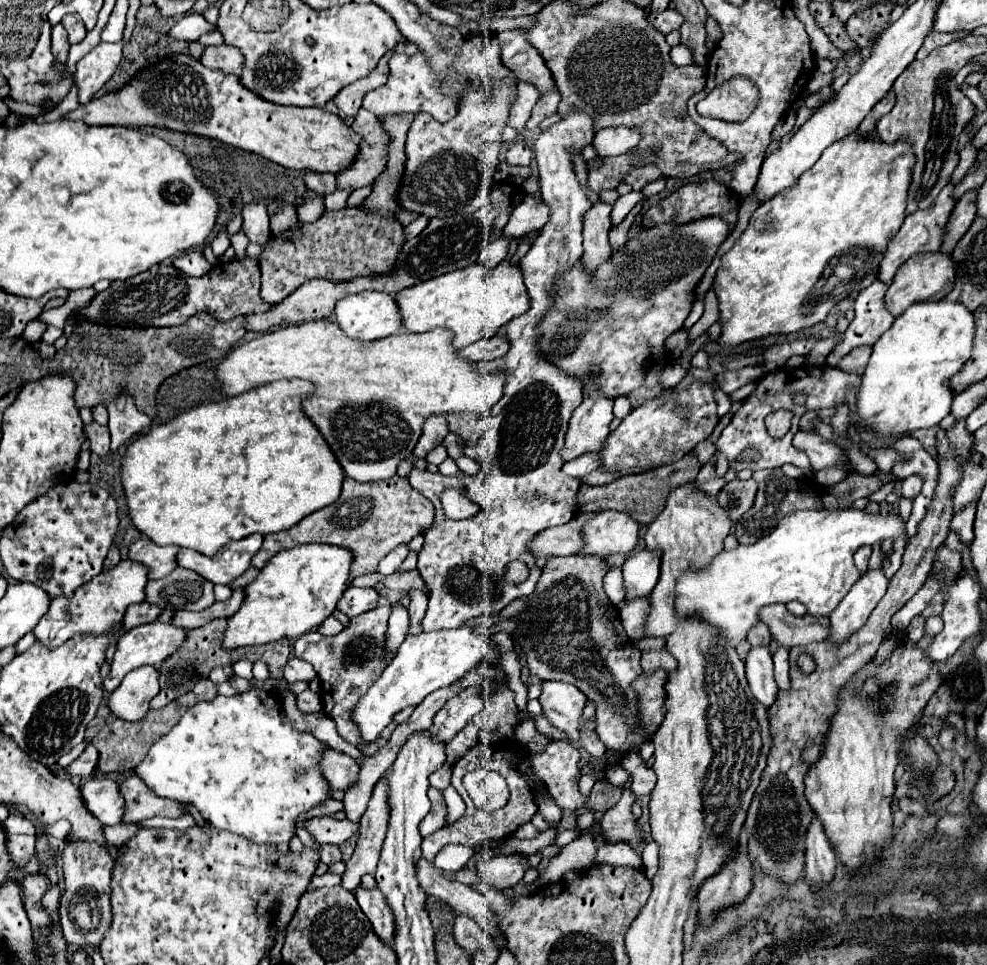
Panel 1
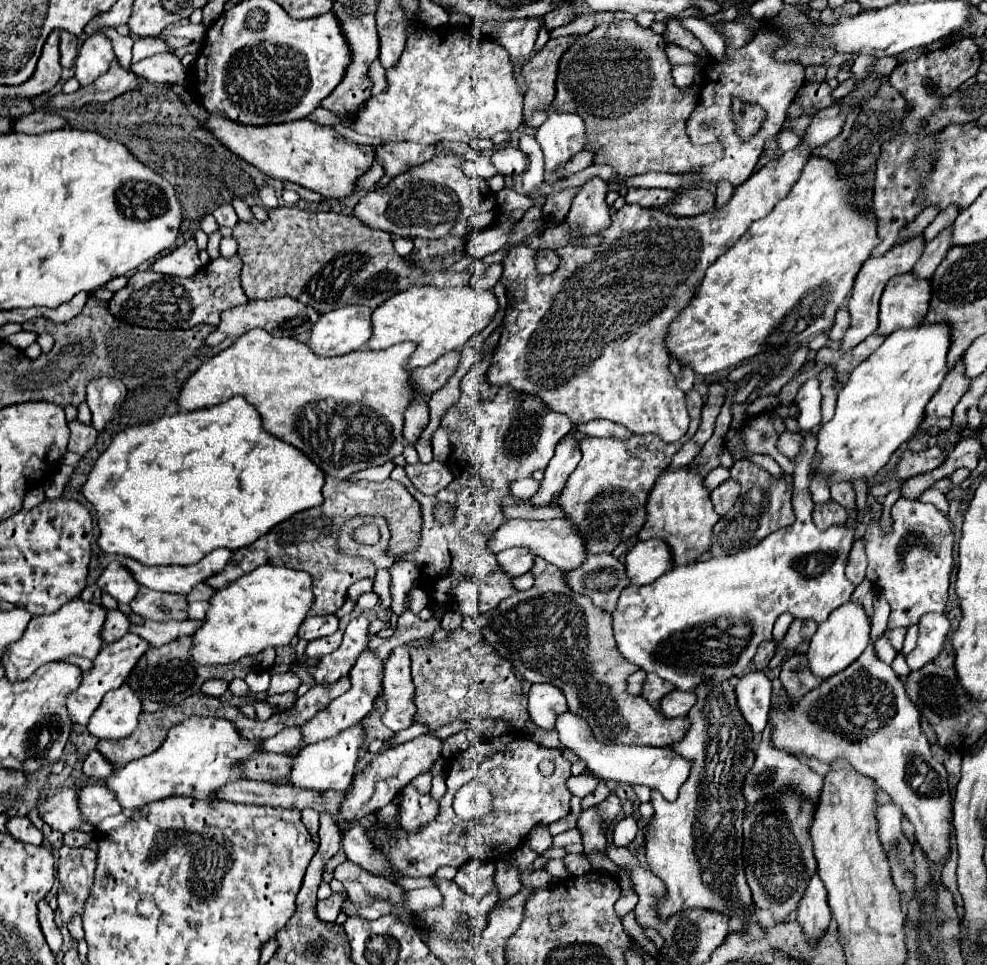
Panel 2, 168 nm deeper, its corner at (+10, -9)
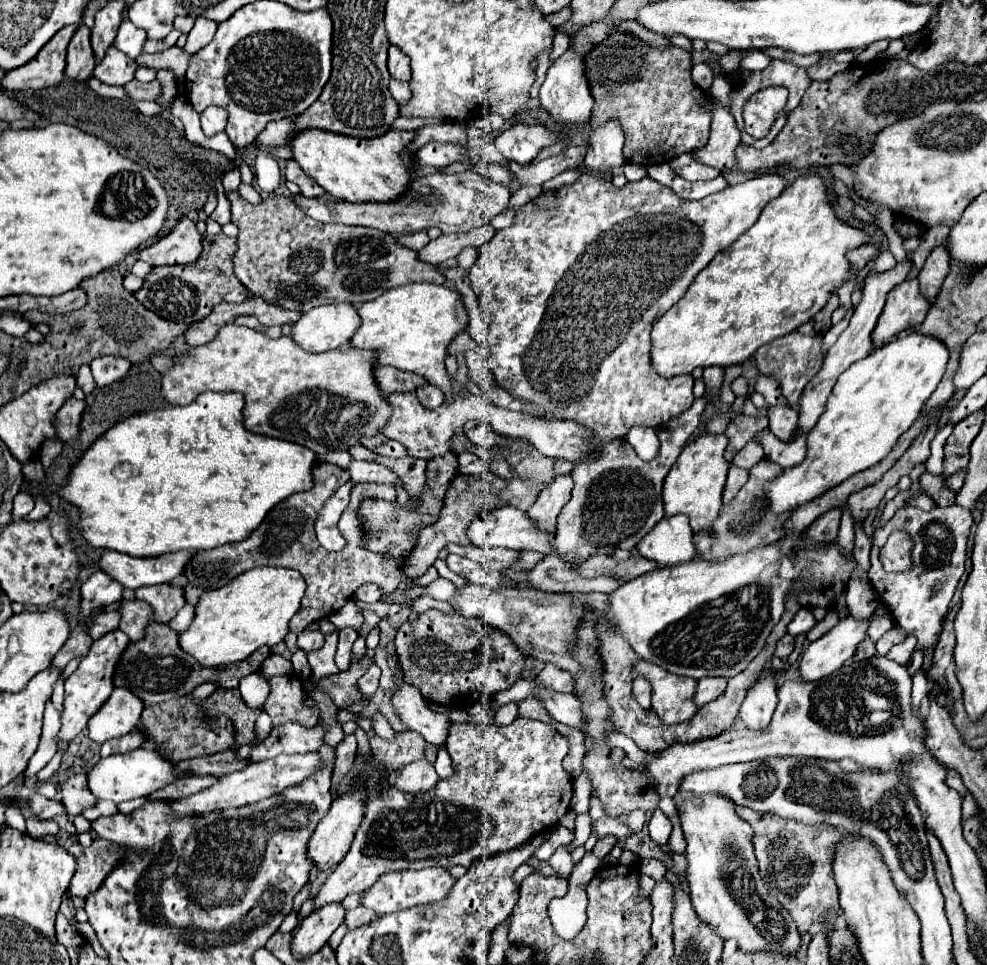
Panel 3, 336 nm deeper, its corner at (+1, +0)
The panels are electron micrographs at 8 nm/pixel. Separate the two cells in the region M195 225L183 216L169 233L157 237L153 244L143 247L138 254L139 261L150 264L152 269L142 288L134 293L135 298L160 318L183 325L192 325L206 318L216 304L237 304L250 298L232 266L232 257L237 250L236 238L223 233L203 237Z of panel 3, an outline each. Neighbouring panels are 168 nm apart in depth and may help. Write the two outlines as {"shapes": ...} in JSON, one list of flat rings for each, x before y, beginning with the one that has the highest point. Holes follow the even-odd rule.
{"shapes":[[[183,216,171,231,157,237,150,246,139,252,139,261,152,267,182,265,195,262,203,248,203,234,199,234,195,222]],[[223,233,206,234,202,252,195,262,152,267,142,288,134,296,160,318,183,325,192,325,206,318,213,306,221,302,241,303,250,295,233,270,232,257,236,250,236,238]]]}

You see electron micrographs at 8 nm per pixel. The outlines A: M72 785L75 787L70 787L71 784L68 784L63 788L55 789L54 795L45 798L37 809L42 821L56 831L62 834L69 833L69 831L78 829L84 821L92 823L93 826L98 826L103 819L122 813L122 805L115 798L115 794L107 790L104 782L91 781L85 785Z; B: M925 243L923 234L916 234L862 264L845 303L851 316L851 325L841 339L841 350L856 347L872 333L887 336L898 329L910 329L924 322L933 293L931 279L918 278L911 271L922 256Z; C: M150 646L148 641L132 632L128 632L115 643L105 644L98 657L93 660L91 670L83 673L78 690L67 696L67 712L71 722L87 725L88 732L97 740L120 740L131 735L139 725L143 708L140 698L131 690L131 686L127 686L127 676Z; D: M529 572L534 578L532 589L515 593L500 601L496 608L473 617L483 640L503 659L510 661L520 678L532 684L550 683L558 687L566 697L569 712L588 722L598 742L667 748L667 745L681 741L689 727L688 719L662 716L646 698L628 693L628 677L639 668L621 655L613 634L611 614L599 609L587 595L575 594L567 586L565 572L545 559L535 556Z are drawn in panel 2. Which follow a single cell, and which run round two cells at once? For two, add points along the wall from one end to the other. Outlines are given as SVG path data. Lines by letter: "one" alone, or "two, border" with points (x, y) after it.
A: two, border (80, 785), (77, 796), (78, 809), (85, 820)
B: two, border (910, 272), (896, 274), (885, 285), (878, 302), (878, 324), (875, 332)
C: two, border (126, 683), (124, 682), (113, 688), (101, 699), (99, 705), (89, 716), (87, 724)
D: one

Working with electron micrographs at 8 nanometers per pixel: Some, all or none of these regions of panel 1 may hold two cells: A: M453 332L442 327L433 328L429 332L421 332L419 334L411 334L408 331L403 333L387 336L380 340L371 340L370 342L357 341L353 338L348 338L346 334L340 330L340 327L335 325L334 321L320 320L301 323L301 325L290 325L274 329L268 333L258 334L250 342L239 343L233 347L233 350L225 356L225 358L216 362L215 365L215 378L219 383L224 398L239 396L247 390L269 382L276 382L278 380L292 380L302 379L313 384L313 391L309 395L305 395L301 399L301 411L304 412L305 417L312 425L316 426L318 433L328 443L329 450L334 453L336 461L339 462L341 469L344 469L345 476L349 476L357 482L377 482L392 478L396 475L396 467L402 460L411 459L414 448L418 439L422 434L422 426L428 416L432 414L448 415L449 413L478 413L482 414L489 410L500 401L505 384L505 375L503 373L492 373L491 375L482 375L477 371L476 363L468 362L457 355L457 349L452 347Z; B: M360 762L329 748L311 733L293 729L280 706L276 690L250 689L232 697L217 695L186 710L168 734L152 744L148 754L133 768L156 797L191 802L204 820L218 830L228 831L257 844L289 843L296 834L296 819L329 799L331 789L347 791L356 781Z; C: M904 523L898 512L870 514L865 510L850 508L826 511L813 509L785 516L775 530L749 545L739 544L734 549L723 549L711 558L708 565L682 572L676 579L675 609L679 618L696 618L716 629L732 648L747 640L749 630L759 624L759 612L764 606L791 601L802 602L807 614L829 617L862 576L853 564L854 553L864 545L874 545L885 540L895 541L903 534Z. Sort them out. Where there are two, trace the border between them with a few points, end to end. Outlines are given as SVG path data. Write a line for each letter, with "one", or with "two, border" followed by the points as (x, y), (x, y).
A: one
B: two, border (327, 747), (320, 755), (318, 771), (331, 788)
C: one

